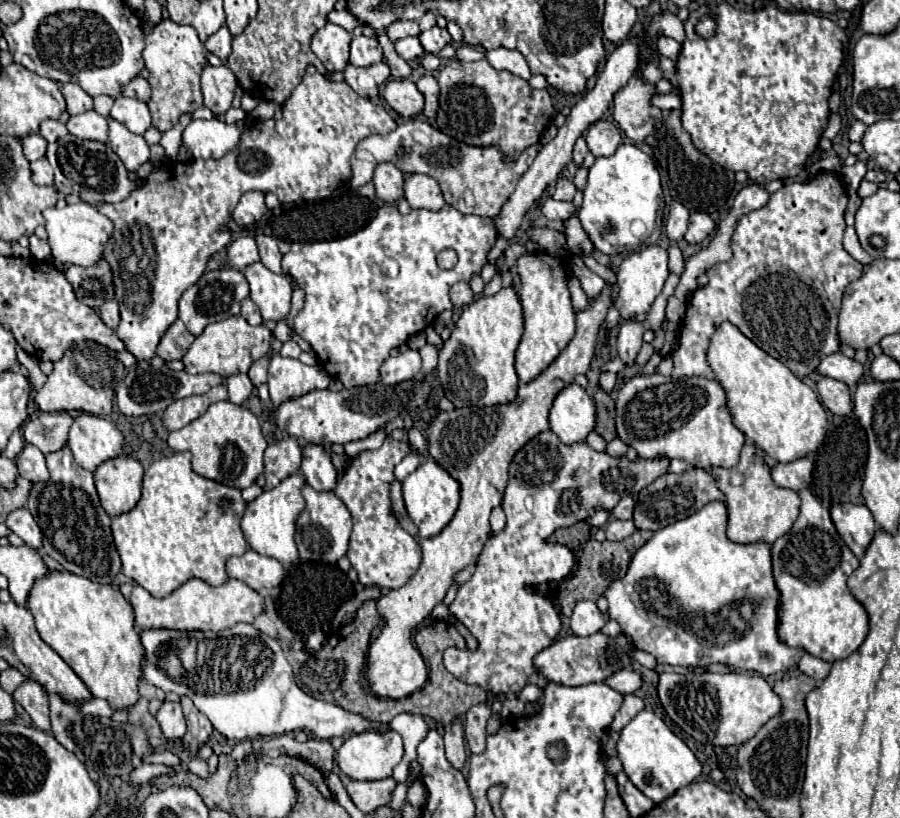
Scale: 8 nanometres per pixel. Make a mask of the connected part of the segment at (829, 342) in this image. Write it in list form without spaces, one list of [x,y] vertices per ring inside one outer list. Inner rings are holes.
[[[823,172],[819,174],[817,178],[813,178],[811,182],[803,182],[803,184],[785,184],[783,188],[779,188],[775,194],[769,196],[769,202],[759,208],[759,210],[753,210],[745,216],[739,218],[735,230],[733,230],[733,236],[731,236],[731,250],[733,250],[733,258],[729,262],[723,262],[723,264],[715,264],[707,270],[707,286],[703,288],[697,288],[695,294],[689,298],[689,304],[687,304],[687,310],[685,310],[685,318],[681,322],[681,334],[679,334],[679,348],[673,350],[671,358],[673,358],[673,376],[677,378],[683,378],[683,376],[701,376],[701,378],[715,378],[715,372],[711,370],[711,366],[707,364],[707,348],[709,348],[709,342],[711,342],[711,336],[713,332],[723,324],[723,322],[731,322],[735,324],[749,340],[753,340],[761,350],[765,350],[767,354],[771,354],[773,358],[777,358],[779,362],[783,362],[795,376],[799,378],[805,378],[809,376],[811,372],[815,372],[815,368],[819,366],[819,360],[823,360],[823,356],[829,356],[831,352],[837,352],[841,348],[841,338],[839,338],[839,332],[837,332],[837,314],[839,314],[839,308],[841,308],[841,298],[843,298],[843,290],[857,278],[861,278],[863,274],[863,264],[857,262],[845,248],[843,248],[843,230],[845,230],[845,220],[843,220],[843,212],[847,208],[847,194],[845,194],[845,188],[841,184],[841,178],[839,174],[835,172]]]

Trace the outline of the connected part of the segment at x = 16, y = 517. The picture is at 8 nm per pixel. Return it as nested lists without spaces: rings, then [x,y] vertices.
[[[19,508],[15,512],[11,512],[11,516],[7,516],[5,522],[29,548],[41,548],[41,528],[37,526],[35,518],[31,516],[31,512],[27,508]]]

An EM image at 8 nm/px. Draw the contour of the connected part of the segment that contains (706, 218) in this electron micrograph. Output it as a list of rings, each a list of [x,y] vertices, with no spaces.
[[[695,212],[689,218],[689,230],[685,234],[685,240],[689,244],[699,244],[703,242],[707,236],[711,236],[715,232],[715,222],[709,214],[705,212]]]

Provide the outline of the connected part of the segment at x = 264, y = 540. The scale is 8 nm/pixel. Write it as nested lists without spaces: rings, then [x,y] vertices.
[[[295,472],[287,476],[283,482],[279,482],[273,490],[265,490],[259,498],[247,504],[245,516],[241,520],[243,534],[247,538],[249,548],[263,556],[271,556],[279,560],[285,568],[291,568],[299,562],[297,546],[295,546],[295,520],[305,510],[305,500],[301,496],[301,488],[305,484],[305,476],[301,472]]]

